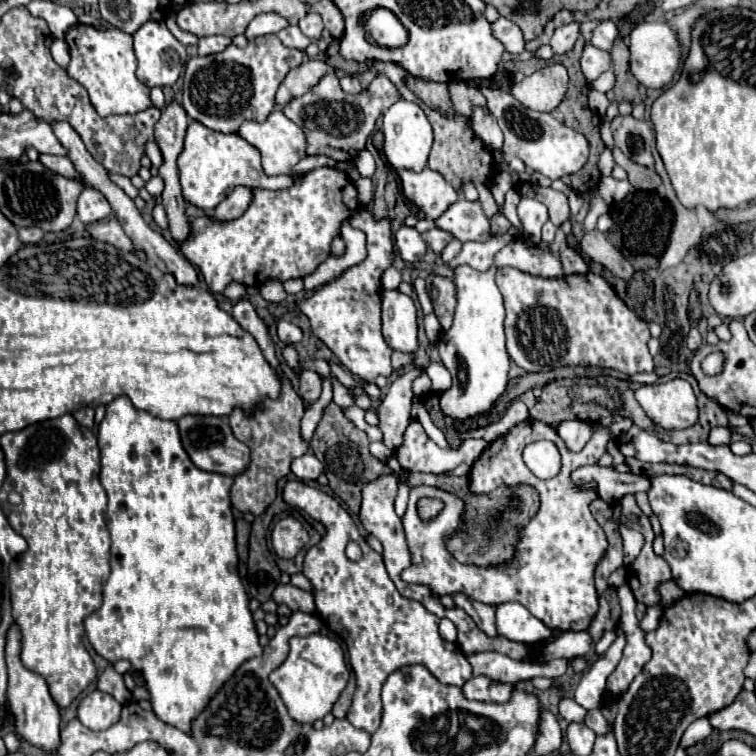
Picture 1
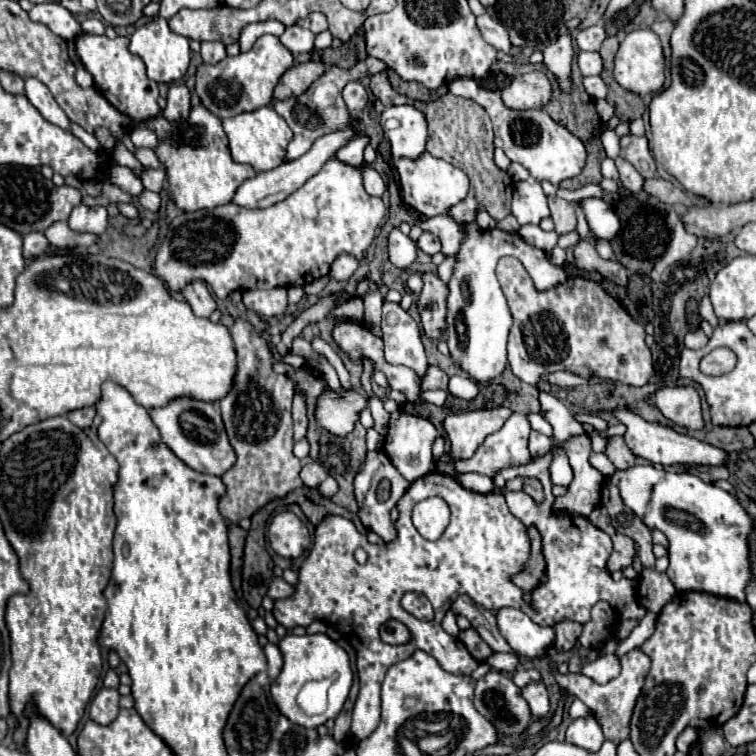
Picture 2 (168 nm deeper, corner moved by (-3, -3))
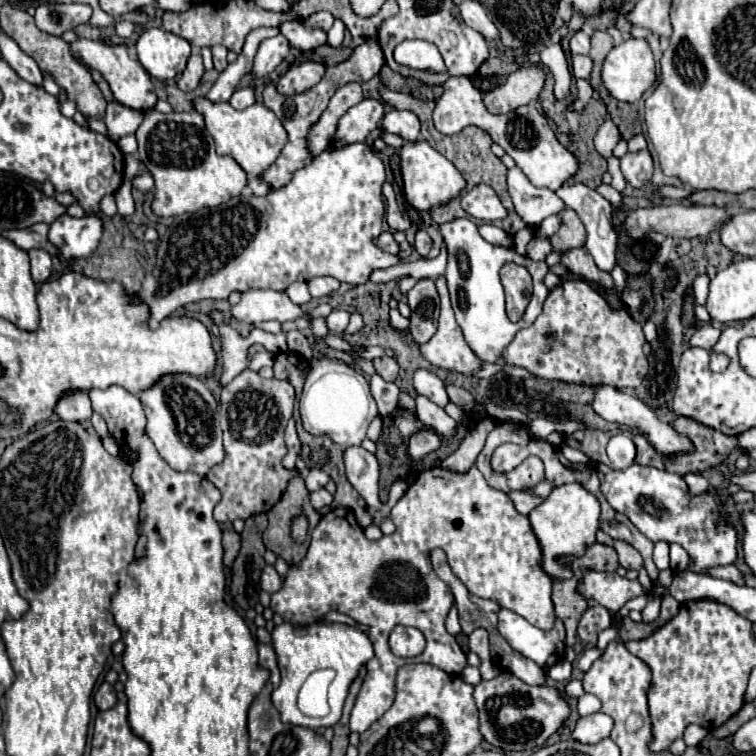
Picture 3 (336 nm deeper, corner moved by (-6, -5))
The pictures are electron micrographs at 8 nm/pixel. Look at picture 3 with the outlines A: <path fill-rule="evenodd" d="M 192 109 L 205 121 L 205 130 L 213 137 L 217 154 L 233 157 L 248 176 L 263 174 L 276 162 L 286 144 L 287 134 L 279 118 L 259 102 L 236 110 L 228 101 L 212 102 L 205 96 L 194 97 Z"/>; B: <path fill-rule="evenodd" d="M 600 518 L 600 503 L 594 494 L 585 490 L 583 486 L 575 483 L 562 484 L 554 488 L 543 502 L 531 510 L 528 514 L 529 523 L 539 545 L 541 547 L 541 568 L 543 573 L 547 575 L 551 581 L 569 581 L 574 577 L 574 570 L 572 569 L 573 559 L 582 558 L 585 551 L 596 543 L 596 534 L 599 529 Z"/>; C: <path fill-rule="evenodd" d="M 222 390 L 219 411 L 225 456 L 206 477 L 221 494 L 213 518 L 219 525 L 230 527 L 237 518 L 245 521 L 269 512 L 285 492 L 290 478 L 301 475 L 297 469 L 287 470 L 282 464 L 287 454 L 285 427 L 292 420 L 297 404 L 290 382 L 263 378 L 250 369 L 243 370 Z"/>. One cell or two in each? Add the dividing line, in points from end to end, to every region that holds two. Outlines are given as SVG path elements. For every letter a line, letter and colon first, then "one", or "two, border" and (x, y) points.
A: one
B: one
C: one

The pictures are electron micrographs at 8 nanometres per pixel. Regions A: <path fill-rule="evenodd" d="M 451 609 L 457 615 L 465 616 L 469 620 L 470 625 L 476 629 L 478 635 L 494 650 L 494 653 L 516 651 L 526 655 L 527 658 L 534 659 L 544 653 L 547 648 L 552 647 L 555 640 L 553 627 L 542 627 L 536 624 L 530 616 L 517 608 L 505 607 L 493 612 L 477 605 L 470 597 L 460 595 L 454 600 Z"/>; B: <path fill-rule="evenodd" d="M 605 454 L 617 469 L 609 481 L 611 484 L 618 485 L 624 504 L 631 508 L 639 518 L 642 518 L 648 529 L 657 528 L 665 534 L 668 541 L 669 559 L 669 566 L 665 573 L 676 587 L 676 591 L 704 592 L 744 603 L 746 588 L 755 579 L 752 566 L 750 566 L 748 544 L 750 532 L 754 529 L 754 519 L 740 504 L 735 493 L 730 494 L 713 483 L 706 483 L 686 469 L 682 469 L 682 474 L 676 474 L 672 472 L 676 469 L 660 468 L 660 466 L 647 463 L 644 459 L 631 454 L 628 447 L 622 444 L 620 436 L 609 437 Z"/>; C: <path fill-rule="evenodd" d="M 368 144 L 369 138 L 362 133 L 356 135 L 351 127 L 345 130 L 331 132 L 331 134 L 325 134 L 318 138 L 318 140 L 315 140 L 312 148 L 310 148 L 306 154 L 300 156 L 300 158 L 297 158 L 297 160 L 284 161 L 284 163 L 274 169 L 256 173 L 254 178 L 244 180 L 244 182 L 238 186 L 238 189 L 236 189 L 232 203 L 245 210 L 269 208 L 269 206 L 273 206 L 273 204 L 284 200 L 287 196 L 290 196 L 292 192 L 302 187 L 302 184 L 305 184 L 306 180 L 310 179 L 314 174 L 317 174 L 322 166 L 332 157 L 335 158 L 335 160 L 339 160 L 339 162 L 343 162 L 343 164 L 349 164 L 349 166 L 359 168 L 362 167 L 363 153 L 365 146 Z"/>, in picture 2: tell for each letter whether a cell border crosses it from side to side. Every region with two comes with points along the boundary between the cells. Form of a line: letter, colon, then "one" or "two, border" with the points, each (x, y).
A: two, border (495, 612), (499, 633), (512, 650)
B: two, border (646, 462), (628, 467), (625, 470), (617, 469)
C: two, border (356, 136), (345, 143), (333, 157)

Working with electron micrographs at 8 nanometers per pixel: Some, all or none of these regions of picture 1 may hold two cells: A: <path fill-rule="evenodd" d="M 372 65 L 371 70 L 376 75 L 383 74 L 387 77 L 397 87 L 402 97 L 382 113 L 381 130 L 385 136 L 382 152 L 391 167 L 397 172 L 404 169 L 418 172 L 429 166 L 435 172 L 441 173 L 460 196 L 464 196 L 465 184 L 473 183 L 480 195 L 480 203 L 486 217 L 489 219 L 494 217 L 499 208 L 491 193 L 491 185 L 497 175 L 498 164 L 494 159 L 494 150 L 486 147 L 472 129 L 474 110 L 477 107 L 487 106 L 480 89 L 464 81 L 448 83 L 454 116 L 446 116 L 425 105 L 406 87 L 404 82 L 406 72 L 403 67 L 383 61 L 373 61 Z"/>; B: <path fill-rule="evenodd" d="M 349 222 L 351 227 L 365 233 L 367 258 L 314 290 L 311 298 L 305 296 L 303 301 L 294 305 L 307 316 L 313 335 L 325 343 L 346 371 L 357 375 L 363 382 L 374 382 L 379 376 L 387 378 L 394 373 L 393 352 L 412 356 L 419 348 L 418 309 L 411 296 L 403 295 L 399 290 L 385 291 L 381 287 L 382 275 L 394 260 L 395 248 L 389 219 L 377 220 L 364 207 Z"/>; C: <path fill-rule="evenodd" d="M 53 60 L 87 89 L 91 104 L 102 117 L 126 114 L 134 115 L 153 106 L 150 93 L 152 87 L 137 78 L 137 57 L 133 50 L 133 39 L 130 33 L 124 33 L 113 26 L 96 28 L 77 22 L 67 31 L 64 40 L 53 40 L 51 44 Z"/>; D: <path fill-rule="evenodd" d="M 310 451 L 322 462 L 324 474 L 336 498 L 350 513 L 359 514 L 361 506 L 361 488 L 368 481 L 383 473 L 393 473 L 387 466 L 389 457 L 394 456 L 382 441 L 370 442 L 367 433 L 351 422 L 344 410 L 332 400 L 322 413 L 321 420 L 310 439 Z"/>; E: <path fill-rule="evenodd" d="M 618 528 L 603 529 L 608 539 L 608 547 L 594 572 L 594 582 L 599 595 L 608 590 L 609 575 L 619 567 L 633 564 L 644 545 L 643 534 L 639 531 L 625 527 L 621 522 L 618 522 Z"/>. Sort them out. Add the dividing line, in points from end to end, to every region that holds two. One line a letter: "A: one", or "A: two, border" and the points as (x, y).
A: two, border (401, 98), (414, 102), (423, 111), (430, 124), (433, 139), (427, 157), (428, 165)
B: two, border (382, 290), (380, 297), (381, 334), (386, 344), (394, 351)
C: two, border (65, 39), (69, 53), (66, 69)
D: two, border (370, 442), (368, 444), (369, 451), (376, 458), (386, 462)
E: two, border (619, 528), (622, 547), (624, 565)

